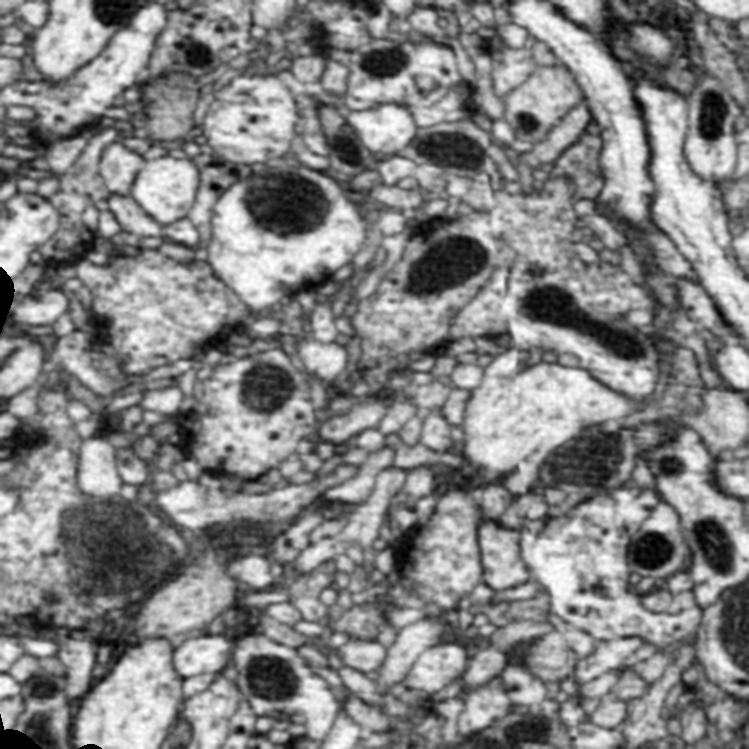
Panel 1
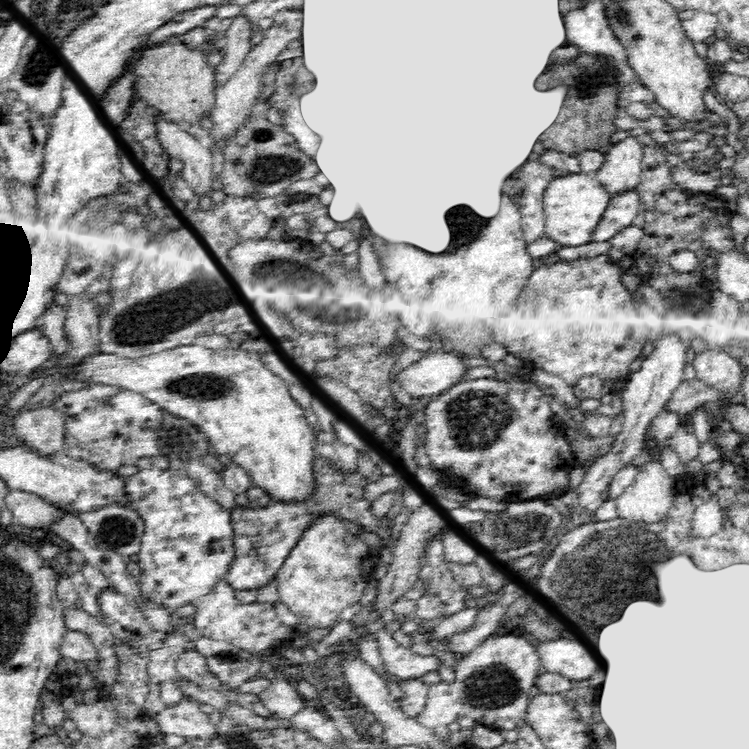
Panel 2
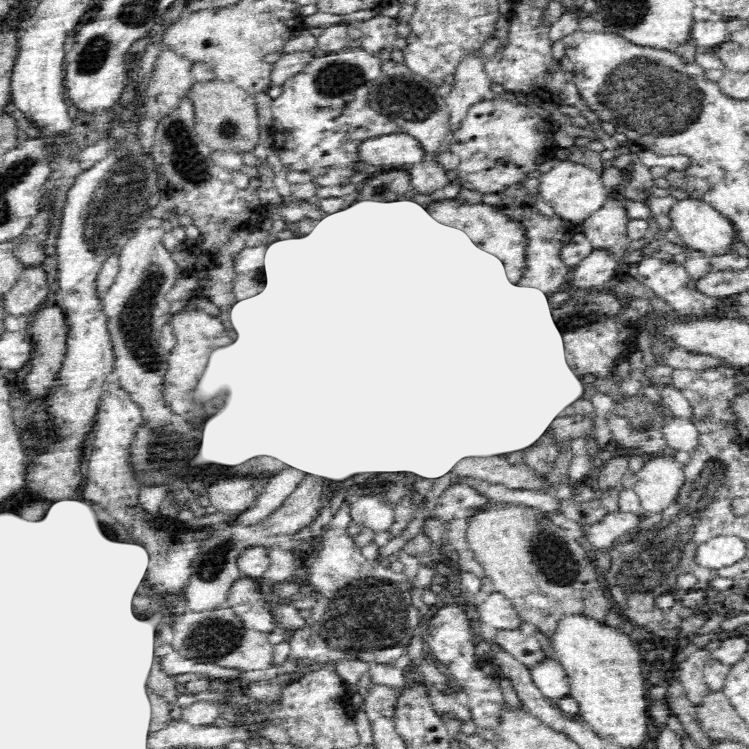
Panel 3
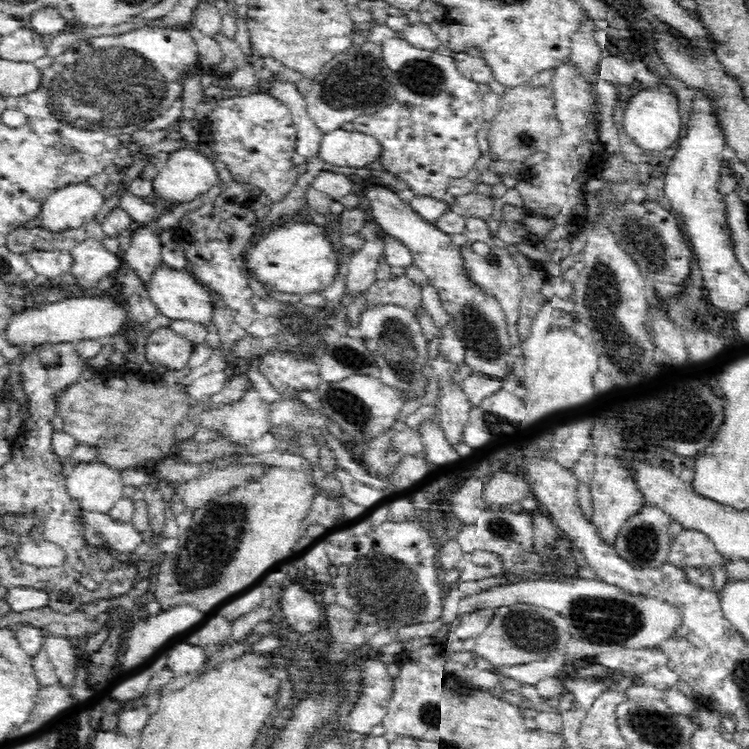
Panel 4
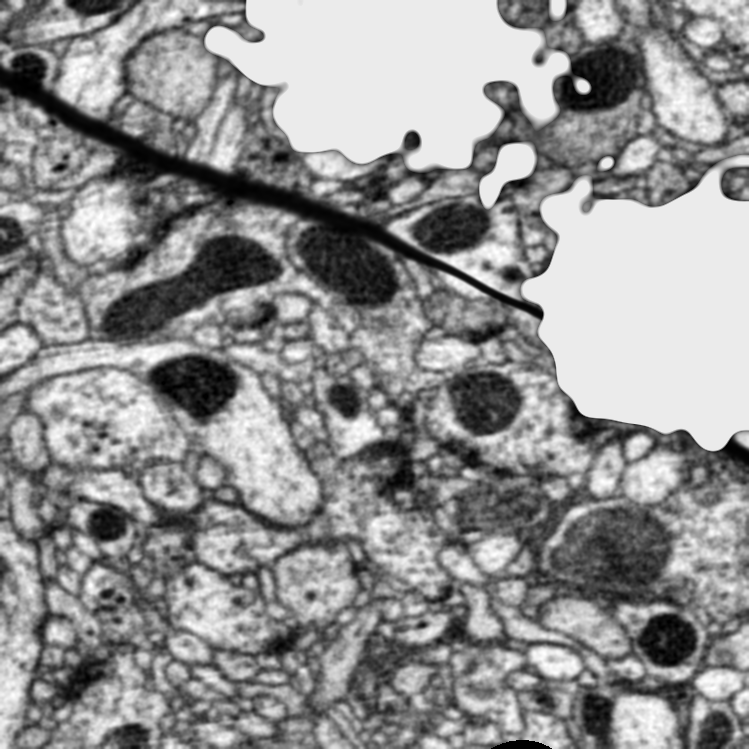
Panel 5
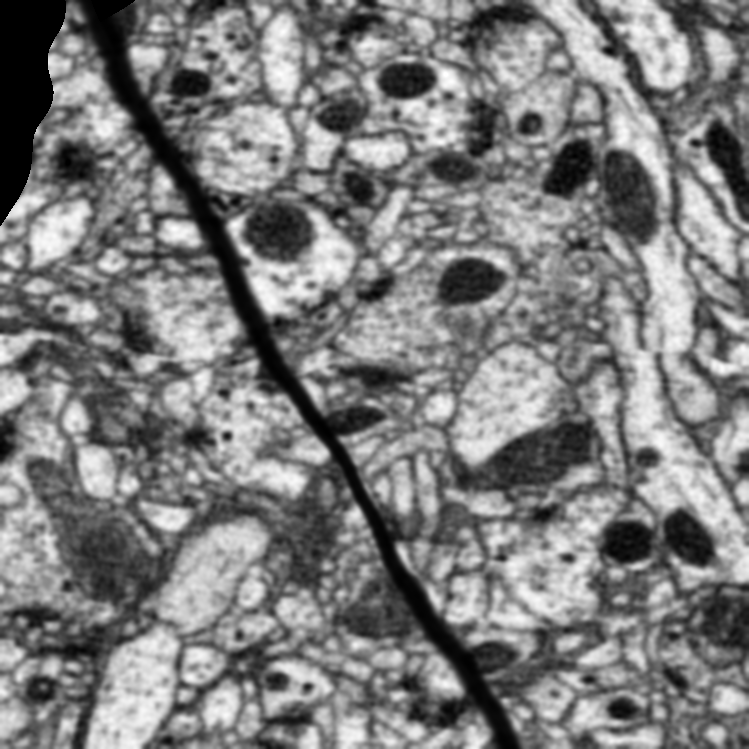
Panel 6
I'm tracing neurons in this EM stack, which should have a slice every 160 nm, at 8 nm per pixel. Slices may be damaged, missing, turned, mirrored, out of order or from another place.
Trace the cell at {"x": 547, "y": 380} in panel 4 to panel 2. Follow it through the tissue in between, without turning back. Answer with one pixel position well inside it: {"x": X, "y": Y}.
{"x": 248, "y": 410}

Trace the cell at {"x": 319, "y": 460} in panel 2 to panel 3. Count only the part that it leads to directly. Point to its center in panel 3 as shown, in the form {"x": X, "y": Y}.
{"x": 246, "y": 599}

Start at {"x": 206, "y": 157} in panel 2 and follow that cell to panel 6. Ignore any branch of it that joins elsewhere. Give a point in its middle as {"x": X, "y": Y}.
{"x": 587, "y": 107}

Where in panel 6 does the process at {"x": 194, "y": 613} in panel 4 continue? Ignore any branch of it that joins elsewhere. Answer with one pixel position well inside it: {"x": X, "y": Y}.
{"x": 134, "y": 694}

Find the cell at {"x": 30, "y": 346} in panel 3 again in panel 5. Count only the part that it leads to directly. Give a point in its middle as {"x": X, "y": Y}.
{"x": 17, "y": 346}

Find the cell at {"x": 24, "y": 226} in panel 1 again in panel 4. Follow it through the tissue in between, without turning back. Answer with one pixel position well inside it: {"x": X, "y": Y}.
{"x": 72, "y": 206}

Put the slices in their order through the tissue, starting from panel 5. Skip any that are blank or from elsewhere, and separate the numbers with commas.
5, 2, 1, 6, 3, 4

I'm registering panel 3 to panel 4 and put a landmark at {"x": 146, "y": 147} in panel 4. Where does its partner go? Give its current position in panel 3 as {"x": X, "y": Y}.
{"x": 608, "y": 156}

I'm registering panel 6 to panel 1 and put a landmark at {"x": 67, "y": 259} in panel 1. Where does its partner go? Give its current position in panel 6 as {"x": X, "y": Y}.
{"x": 92, "y": 268}

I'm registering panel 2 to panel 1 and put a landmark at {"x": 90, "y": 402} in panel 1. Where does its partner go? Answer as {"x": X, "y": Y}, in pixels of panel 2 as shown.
{"x": 657, "y": 423}

